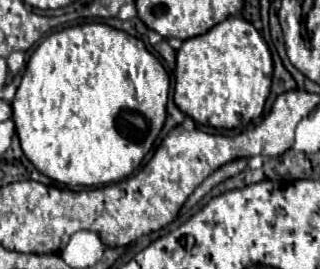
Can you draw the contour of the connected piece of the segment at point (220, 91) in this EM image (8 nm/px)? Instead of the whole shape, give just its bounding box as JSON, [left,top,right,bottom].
[175,16,273,128]

